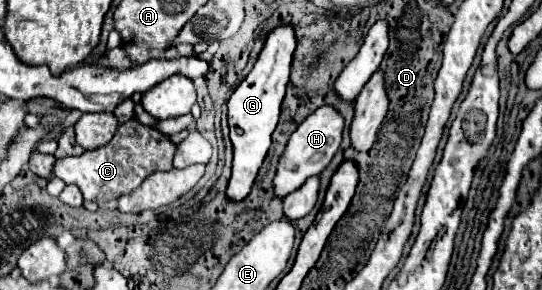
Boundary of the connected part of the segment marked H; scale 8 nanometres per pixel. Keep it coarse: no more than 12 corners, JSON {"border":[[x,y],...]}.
{"border":[[314,110],[288,138],[274,176],[284,198],[320,174],[342,142],[344,118]]}

